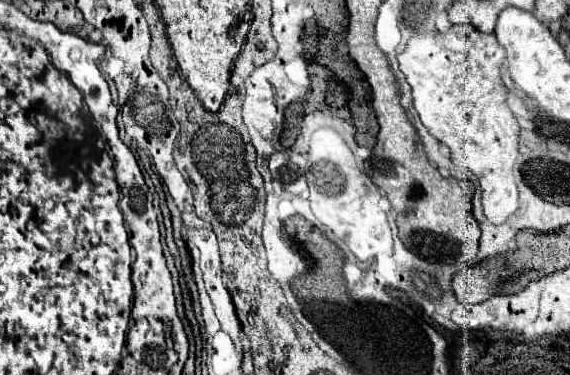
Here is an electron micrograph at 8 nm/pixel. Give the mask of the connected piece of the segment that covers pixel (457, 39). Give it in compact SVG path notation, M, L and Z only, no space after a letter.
M452 25L448 33L416 33L406 49L398 55L398 63L400 63L400 71L406 75L406 81L408 85L412 87L412 99L414 99L414 107L424 123L424 127L440 141L444 143L450 151L452 151L452 161L458 165L458 167L466 167L468 171L474 173L474 177L478 177L480 181L480 187L482 187L482 205L484 205L484 215L486 219L494 219L494 225L500 225L504 223L516 209L518 209L518 189L516 189L516 183L514 183L514 175L512 175L512 165L518 157L518 121L514 119L512 111L508 109L506 105L506 91L502 87L502 79L500 79L500 67L504 65L506 61L506 53L504 49L498 49L498 43L496 43L496 35L494 33L482 33L478 29L474 29L474 25Z

